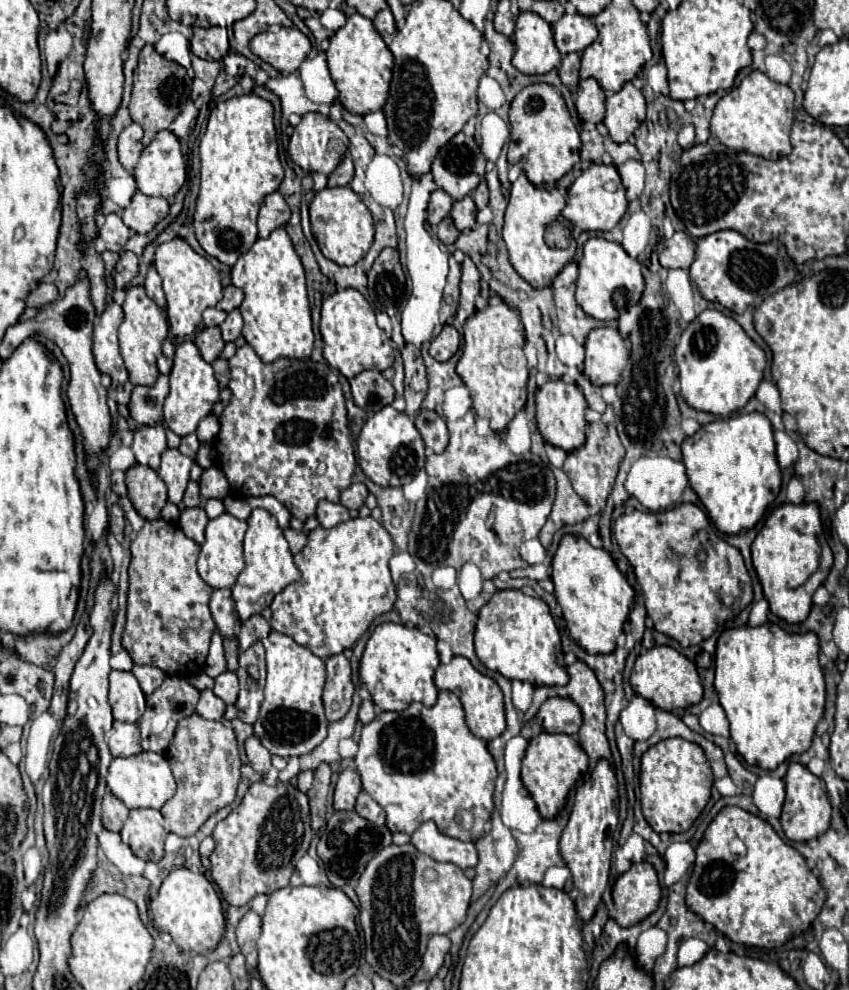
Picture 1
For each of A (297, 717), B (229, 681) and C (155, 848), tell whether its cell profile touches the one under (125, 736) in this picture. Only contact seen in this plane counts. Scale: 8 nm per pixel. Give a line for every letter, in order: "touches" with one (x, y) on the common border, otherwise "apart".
A: apart
B: apart
C: apart

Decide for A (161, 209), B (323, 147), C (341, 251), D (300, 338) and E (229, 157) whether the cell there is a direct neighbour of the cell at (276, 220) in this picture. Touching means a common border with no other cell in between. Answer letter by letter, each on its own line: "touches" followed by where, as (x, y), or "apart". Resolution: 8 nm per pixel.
A: apart
B: apart
C: apart
D: touches (271, 232)
E: touches (259, 209)

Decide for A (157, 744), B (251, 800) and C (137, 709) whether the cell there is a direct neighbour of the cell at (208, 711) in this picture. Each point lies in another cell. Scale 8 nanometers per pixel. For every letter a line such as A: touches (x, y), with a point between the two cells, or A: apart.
A: touches (197, 701)
B: apart
C: apart

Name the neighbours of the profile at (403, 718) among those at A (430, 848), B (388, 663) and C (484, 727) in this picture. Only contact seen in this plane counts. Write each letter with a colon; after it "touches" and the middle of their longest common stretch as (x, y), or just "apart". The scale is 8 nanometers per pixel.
A: touches (441, 831)
B: touches (413, 702)
C: touches (464, 714)

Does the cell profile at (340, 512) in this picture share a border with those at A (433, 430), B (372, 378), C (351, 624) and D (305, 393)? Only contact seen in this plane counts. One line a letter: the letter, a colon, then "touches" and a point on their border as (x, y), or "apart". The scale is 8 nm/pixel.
A: apart
B: apart
C: touches (336, 524)
D: touches (323, 501)

